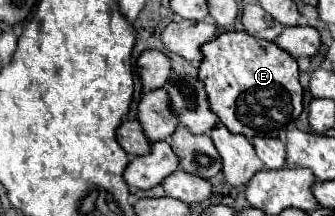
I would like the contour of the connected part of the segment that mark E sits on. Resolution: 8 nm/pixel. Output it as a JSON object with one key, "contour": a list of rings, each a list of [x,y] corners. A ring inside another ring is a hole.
{"contour":[[[225,31],[215,41],[203,45],[203,61],[199,67],[199,81],[203,81],[209,107],[221,123],[237,135],[245,137],[279,137],[281,129],[297,121],[303,111],[303,87],[299,85],[299,69],[295,57],[271,41],[255,39],[247,31]]]}

